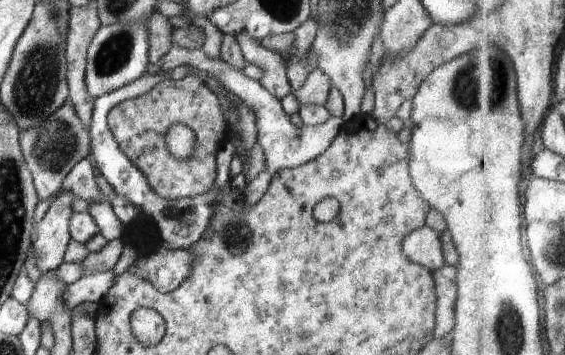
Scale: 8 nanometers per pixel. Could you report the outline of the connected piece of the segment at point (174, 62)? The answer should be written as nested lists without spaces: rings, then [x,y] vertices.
[[[172,47],[169,53],[161,57],[157,63],[149,63],[143,77],[147,73],[161,73],[163,70],[169,71],[179,65],[189,65],[193,69],[199,69],[203,73],[207,73],[209,77],[215,80],[219,79],[223,83],[223,87],[228,93],[237,95],[249,109],[253,109],[255,113],[255,125],[257,125],[256,143],[261,145],[266,159],[266,169],[270,175],[275,175],[277,171],[283,171],[287,168],[295,168],[309,163],[312,159],[319,157],[337,137],[344,121],[342,118],[331,116],[325,123],[318,126],[295,127],[291,123],[290,116],[285,113],[281,102],[272,97],[260,82],[249,79],[243,72],[235,71],[226,62],[220,59],[211,59],[209,55],[205,55],[201,48],[199,49],[183,49],[182,47]]]

